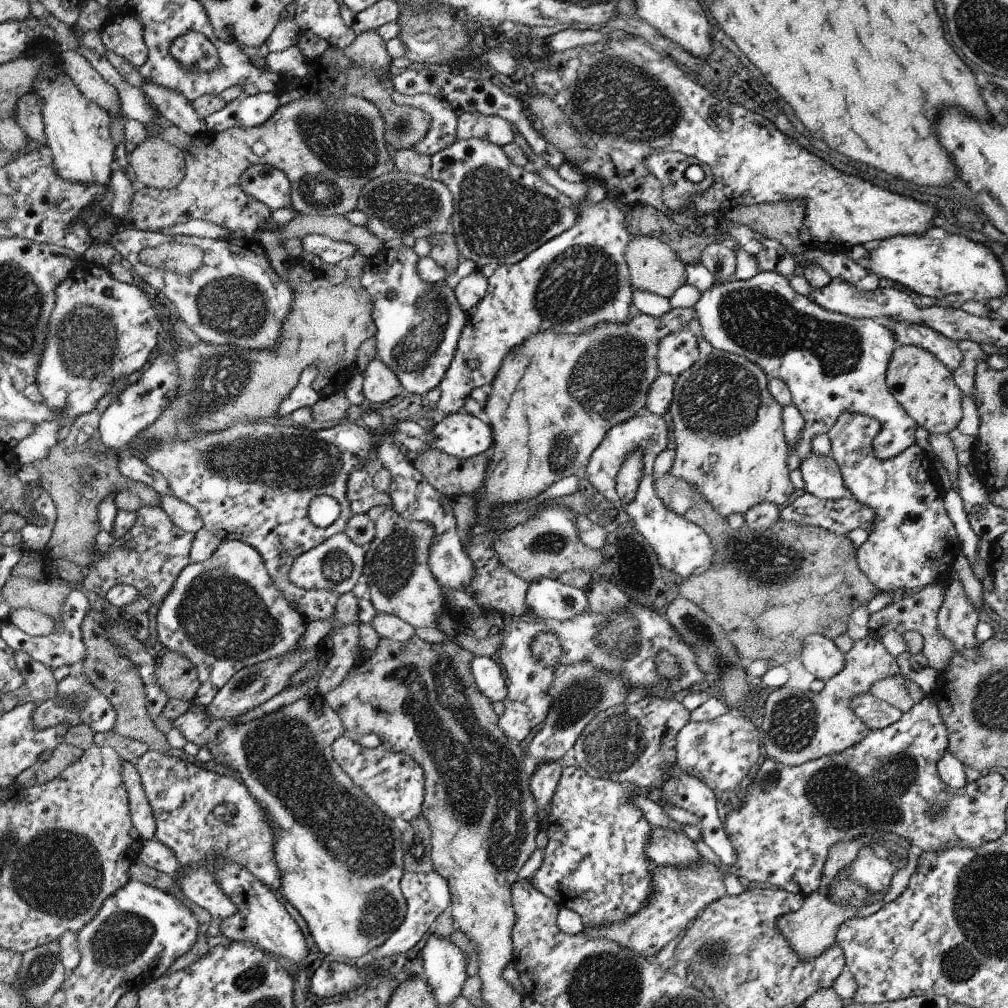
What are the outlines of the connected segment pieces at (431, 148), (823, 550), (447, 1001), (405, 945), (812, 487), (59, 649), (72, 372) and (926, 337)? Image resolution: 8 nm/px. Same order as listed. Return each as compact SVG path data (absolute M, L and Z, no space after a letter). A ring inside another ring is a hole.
M395 90L391 97L398 105L418 107L431 115L428 132L412 148L416 152L423 155L436 155L458 140L458 113L445 99L428 93L416 96L404 95Z
M665 474L655 479L655 489L671 511L704 529L714 549L711 568L682 579L678 584L680 596L708 613L723 628L736 652L749 662L756 659L776 660L779 665L784 665L801 656L804 640L808 636L818 633L834 640L847 632L848 622L856 608L867 605L876 594L882 592L859 567L858 548L847 535L782 518L764 530L750 529L746 523L732 529L727 519L718 515L686 479Z
M432 932L421 950L418 962L440 1006L454 1004L453 1000L462 995L464 981L471 973L466 968L467 962L462 950L450 937Z
M434 870L427 873L408 871L403 876L402 887L404 896L408 901L407 918L403 920L400 928L379 946L380 950L374 955L374 960L376 958L386 958L386 956L394 958L400 952L406 952L416 946L420 938L435 926L438 919L446 915L446 908L450 907L451 894L449 884L441 874Z
M813 449L812 454L800 463L799 471L803 474L804 490L820 499L836 500L844 497L853 497L851 492L845 487L839 466L833 458L817 455Z
M76 587L74 592L69 596L65 604L65 631L63 633L52 633L45 637L30 636L24 629L16 626L12 621L4 622L3 637L17 651L24 651L31 654L36 660L47 664L51 669L58 670L62 666L72 666L78 662L84 662L86 656L86 645L84 644L84 618L91 612L88 598L84 591Z
M84 264L78 266L59 286L58 304L51 318L51 332L35 383L51 409L61 410L63 414L55 421L40 423L37 431L14 449L20 458L20 466L34 465L36 461L47 459L51 450L62 442L73 421L81 414L94 410L98 401L115 387L117 381L123 377L135 378L142 371L142 366L149 362L152 348L156 348L162 324L146 294L136 286L116 282L108 276L108 271L98 265Z
M882 319L882 324L895 334L898 345L916 345L935 354L949 369L956 370L962 362L962 353L956 341L950 340L936 329L920 323Z

